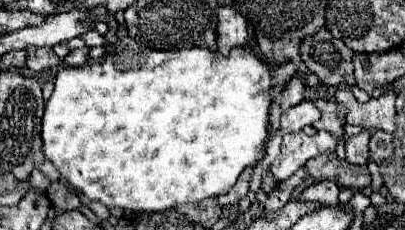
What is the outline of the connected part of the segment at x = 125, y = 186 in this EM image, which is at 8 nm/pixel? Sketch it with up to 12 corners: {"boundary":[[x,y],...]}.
{"boundary":[[126,36],[60,66],[42,152],[106,208],[220,196],[264,158],[244,48]]}

